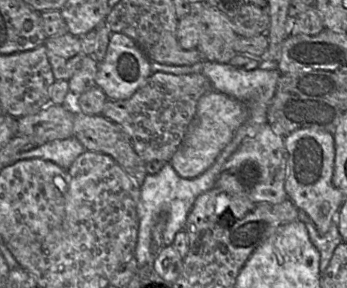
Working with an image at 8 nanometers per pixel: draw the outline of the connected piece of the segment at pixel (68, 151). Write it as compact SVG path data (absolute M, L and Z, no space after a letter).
M74 137L46 142L34 149L19 154L19 160L43 159L68 170L74 160L86 151Z

